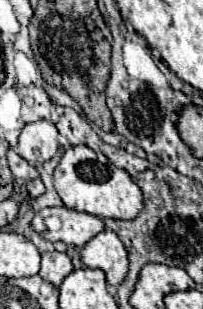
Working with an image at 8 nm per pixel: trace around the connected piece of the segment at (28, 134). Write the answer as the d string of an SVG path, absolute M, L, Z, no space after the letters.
M37 120L37 122L25 124L19 134L17 154L25 158L31 166L39 166L57 154L57 148L59 148L57 136L59 132L53 122Z

